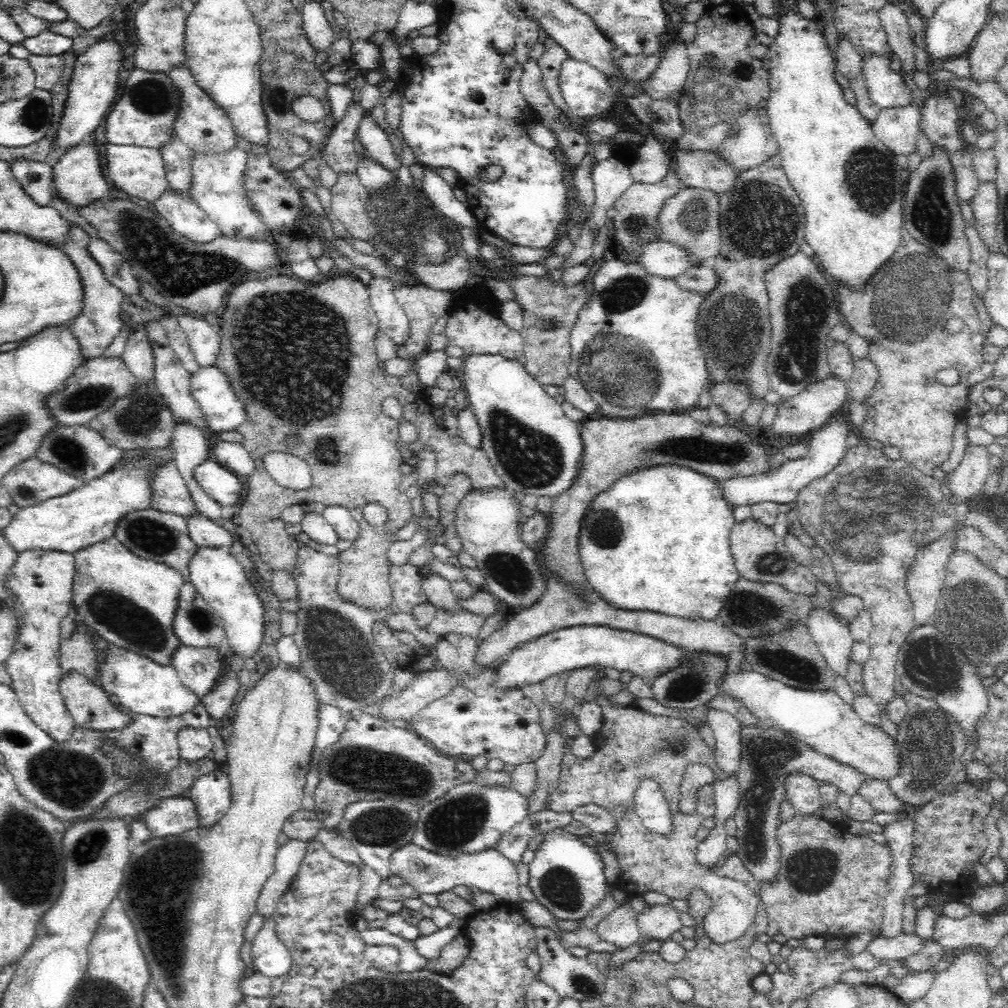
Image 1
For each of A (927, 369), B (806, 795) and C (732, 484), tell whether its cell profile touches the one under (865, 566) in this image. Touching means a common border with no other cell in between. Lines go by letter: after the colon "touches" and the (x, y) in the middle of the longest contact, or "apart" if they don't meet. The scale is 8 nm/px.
A: touches (915, 468)
B: apart
C: touches (821, 475)

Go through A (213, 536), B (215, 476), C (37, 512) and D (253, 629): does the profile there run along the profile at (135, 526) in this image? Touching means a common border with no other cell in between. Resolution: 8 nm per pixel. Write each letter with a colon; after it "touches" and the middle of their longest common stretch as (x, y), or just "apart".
A: touches (188, 534)
B: apart
C: touches (125, 513)
D: touches (187, 564)

